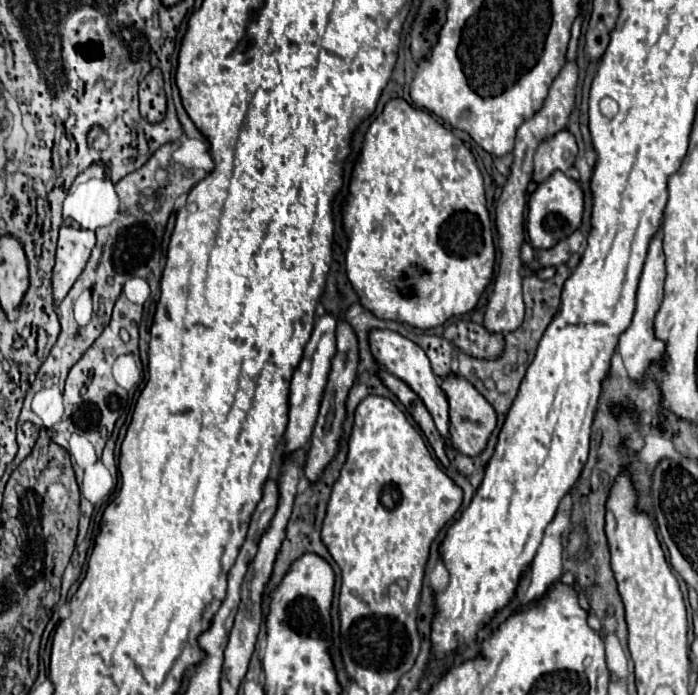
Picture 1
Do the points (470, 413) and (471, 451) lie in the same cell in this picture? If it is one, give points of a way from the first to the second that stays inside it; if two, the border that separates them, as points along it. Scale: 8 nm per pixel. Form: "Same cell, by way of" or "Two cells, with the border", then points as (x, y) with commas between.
Same cell, by way of (489, 425)

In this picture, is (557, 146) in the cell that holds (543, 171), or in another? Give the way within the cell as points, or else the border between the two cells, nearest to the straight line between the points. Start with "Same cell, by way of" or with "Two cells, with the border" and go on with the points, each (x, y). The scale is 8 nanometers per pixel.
Same cell, by way of (547, 148)

